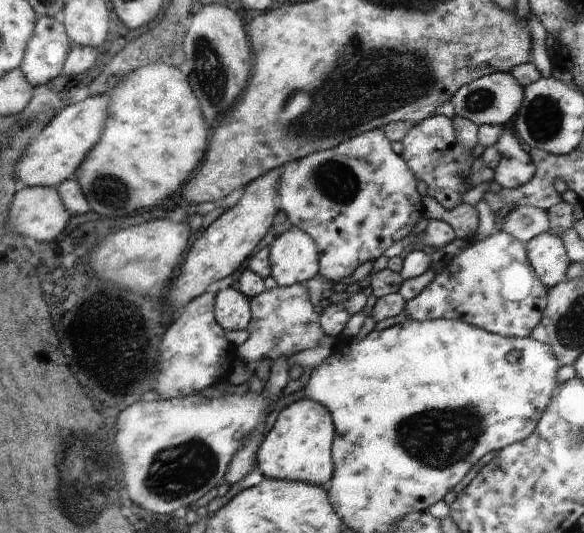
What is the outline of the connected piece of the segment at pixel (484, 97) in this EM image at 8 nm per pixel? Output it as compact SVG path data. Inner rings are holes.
M500 71L494 75L484 75L482 79L464 85L452 99L454 113L470 119L478 127L508 123L512 117L518 115L522 103L524 103L524 87L510 73L500 73Z

